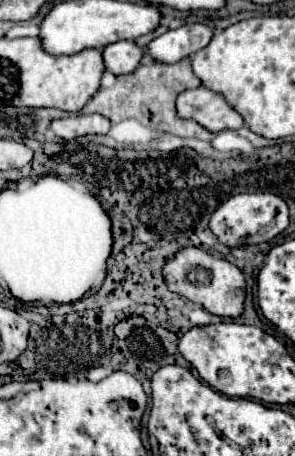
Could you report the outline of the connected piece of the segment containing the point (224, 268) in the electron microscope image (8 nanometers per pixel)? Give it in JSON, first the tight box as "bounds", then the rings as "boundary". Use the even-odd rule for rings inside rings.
{"bounds":[163,247,245,317],"boundary":[[[185,247],[177,251],[163,267],[165,285],[169,291],[187,297],[193,303],[203,305],[209,313],[221,317],[239,317],[245,301],[245,277],[227,259],[217,259],[197,247]]]}

